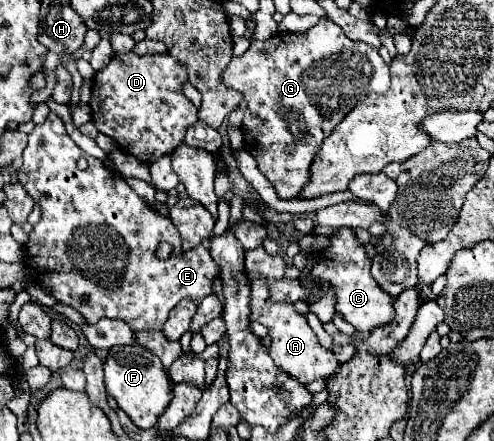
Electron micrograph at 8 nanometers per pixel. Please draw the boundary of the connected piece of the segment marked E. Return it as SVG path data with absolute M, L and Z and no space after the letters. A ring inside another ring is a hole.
M49 113L47 121L35 125L35 129L29 133L29 143L23 151L23 167L17 173L21 185L41 207L41 221L33 227L27 245L25 263L29 263L27 269L31 279L39 285L51 287L51 295L59 303L75 307L89 323L111 317L127 321L133 331L163 329L171 309L183 297L199 303L205 295L213 293L211 285L213 279L219 277L219 269L211 259L209 249L199 245L193 251L183 251L179 233L171 219L157 215L117 171L107 169L99 159L81 151L79 145L75 145L75 141L67 135L63 121L55 113ZM81 157L89 161L87 169L83 171L75 165ZM161 241L173 245L173 255L165 261L155 257L155 249Z

